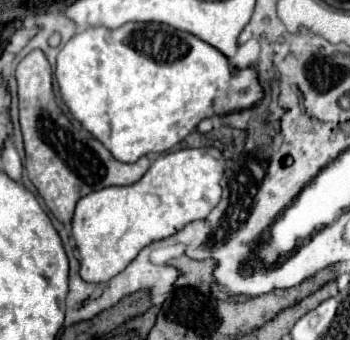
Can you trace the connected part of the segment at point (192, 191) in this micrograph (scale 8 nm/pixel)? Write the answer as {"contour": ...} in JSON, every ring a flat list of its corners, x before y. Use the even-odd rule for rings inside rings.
{"contour":[[213,146,177,150,159,156,145,172,145,176,131,186,109,186,83,196,77,202,75,216,71,222,71,236,75,238,81,256,81,278,87,282,107,282,119,272,123,272,127,264,139,254,141,248,149,246,151,242,177,234,189,222,205,220,221,200,219,182,225,172,225,162,227,162,225,156]]}

